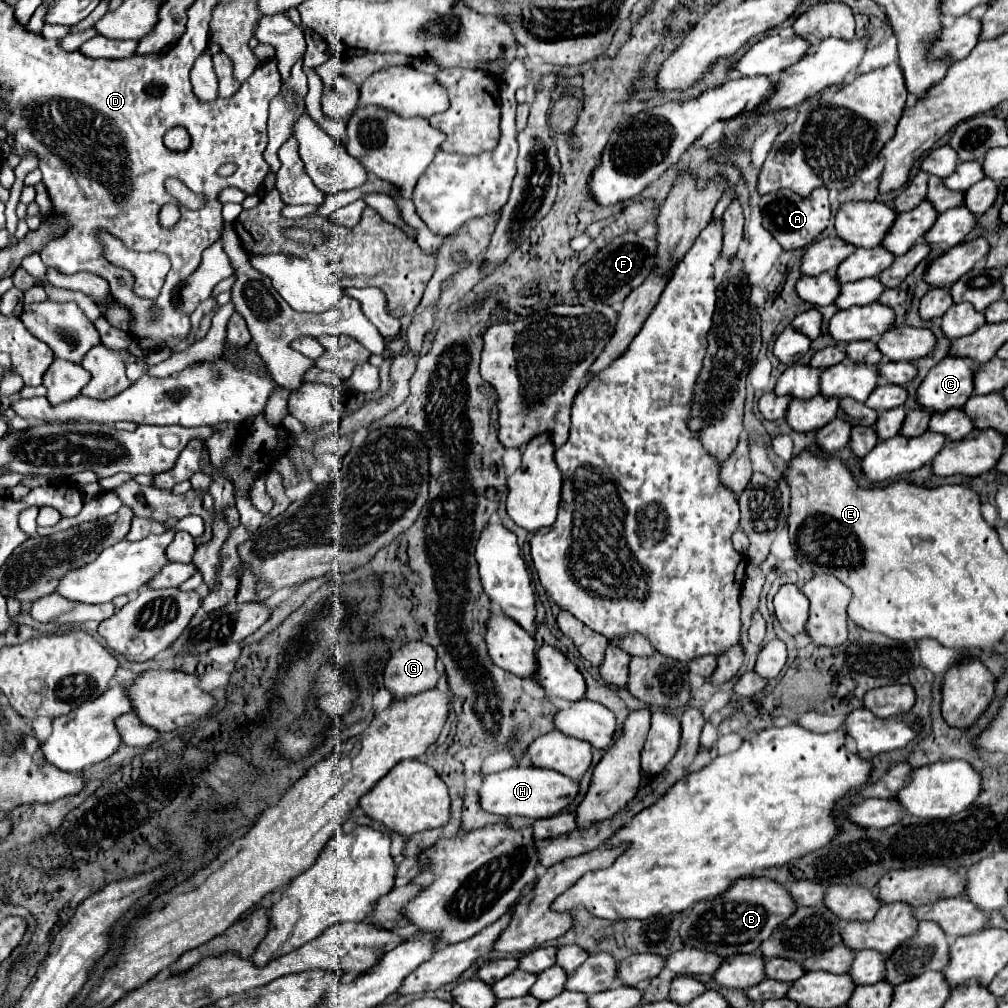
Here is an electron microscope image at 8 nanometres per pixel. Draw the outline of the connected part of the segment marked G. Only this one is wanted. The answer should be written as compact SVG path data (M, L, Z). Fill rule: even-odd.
M408 642L394 650L386 662L384 686L392 698L408 698L438 686L442 674L436 670L436 650L424 642Z

